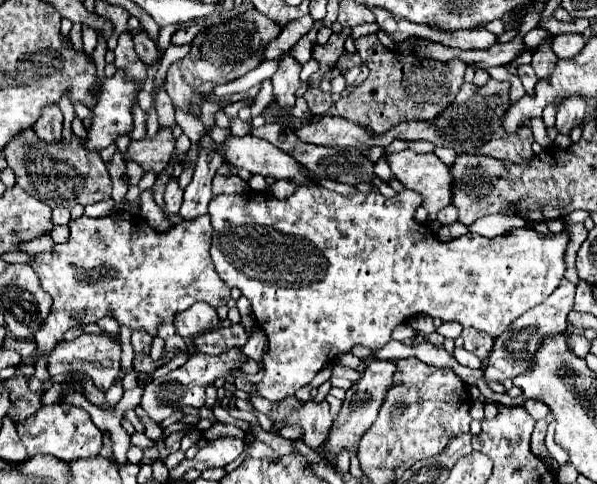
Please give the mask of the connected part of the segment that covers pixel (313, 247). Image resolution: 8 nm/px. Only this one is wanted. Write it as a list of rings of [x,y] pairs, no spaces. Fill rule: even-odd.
[[[300,186],[292,196],[278,200],[268,192],[242,192],[212,196],[208,214],[212,220],[212,262],[218,276],[230,286],[238,288],[252,304],[258,326],[268,336],[268,352],[264,354],[264,378],[260,382],[247,381],[239,371],[246,362],[240,348],[230,348],[226,354],[190,354],[188,362],[166,376],[152,380],[144,388],[142,408],[154,420],[162,422],[178,408],[204,406],[204,390],[220,376],[234,375],[234,388],[250,395],[258,394],[270,402],[282,402],[294,396],[302,386],[330,364],[338,354],[350,352],[352,346],[364,344],[372,350],[390,342],[394,326],[406,322],[414,314],[428,314],[442,322],[460,322],[498,338],[506,328],[530,308],[542,304],[564,278],[564,252],[568,234],[540,236],[532,228],[514,228],[498,238],[484,238],[480,234],[464,234],[452,242],[440,242],[428,234],[428,226],[414,220],[416,208],[422,206],[420,194],[402,190],[392,198],[380,192],[360,192],[350,196],[320,188]]]

